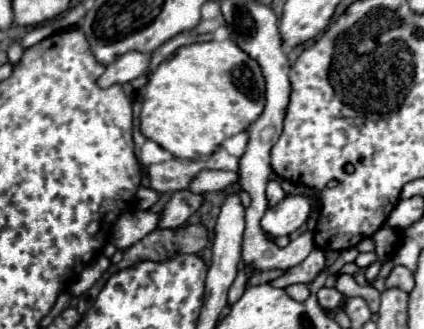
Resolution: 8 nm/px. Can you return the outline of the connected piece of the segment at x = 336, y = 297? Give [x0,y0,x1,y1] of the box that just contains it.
[316,286,346,312]

